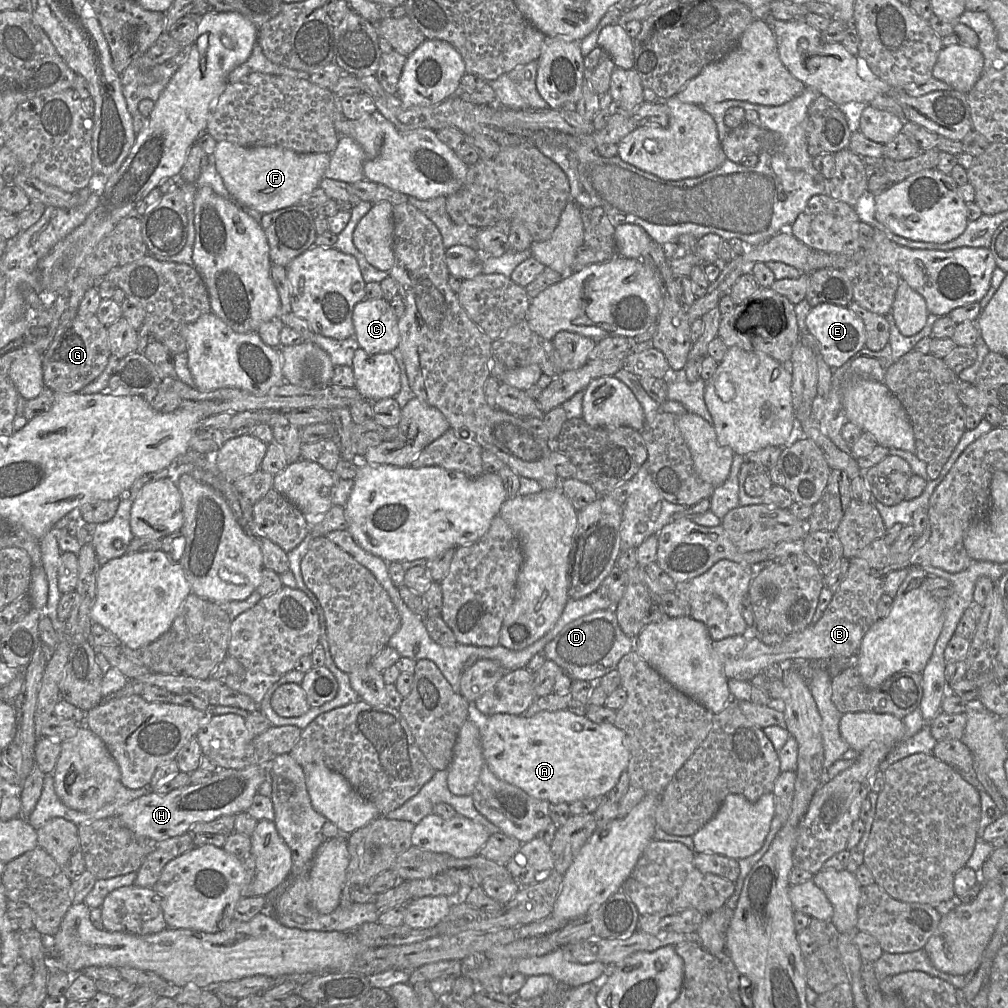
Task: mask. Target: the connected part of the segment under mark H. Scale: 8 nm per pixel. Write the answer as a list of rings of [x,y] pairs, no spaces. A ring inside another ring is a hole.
[[[250,765],[242,769],[223,768],[203,783],[189,784],[166,794],[151,791],[122,806],[116,816],[134,833],[156,841],[180,836],[196,823],[246,812],[265,781],[266,773],[265,765]]]

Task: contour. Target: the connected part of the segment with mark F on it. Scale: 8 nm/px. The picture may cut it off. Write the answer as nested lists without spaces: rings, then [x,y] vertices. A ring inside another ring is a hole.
[[[218,141],[213,163],[228,192],[238,205],[245,205],[261,214],[298,204],[319,187],[330,162],[329,153],[297,153],[280,146],[246,147]]]

